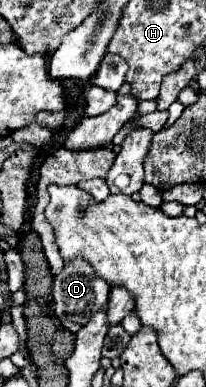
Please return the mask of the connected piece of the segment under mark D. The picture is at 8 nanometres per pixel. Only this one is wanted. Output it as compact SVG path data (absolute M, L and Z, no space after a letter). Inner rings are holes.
M73 260L73 264L65 264L63 270L53 280L53 300L55 300L55 316L59 322L73 334L77 334L91 318L97 314L105 302L109 300L109 284L99 276L93 276L93 268L85 264L85 260Z

